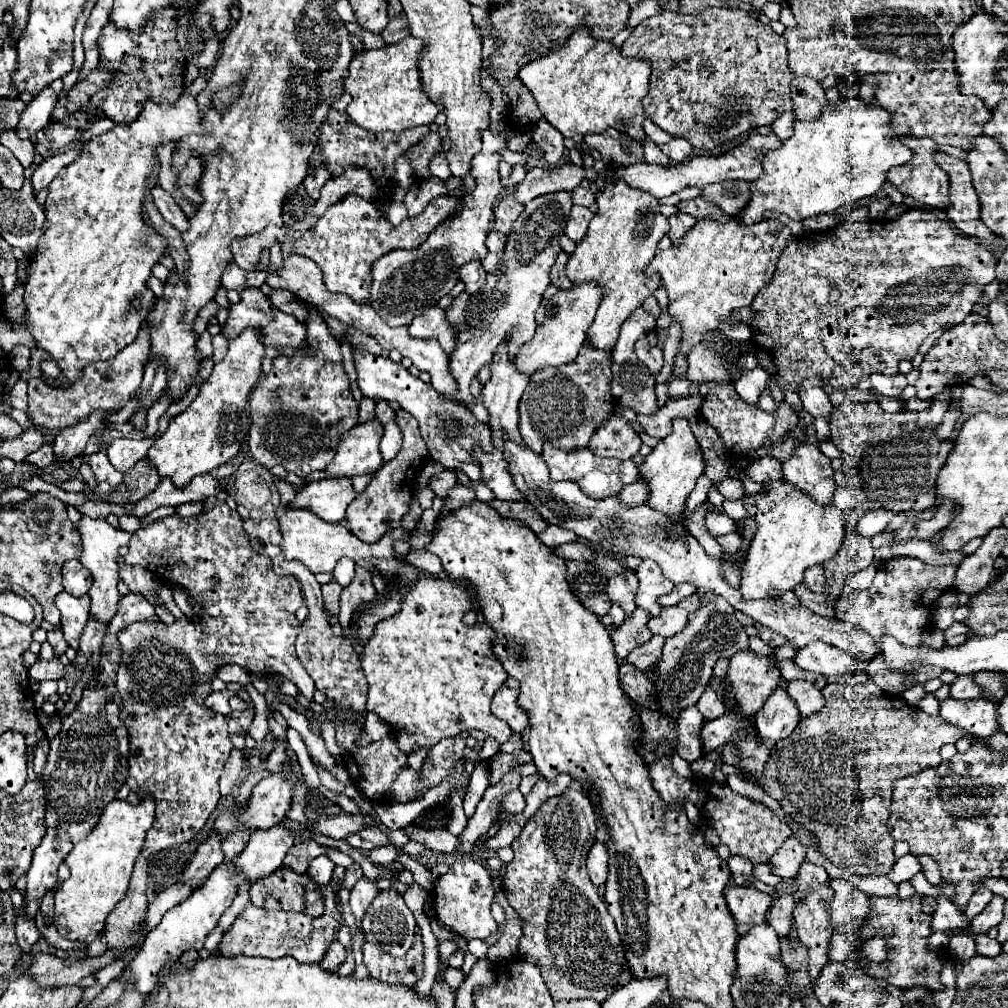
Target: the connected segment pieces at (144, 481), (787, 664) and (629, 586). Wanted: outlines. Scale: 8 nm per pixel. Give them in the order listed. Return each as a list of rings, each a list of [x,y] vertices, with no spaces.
[[[141,459],[129,473],[125,473],[123,483],[109,497],[109,501],[119,505],[127,501],[139,501],[141,497],[149,495],[159,483],[161,483],[161,477],[157,477],[157,469],[149,465],[149,459]]]
[[[783,661],[783,663],[781,663],[781,675],[783,675],[783,679],[785,679],[785,681],[796,679],[815,681],[815,679],[823,677],[823,675],[809,673],[809,671],[803,671],[803,669],[799,669],[799,667],[797,667],[793,661]]]
[[[629,571],[627,577],[613,577],[607,585],[607,597],[613,605],[621,605],[625,611],[625,617],[637,609],[635,605],[635,593],[637,593],[637,577],[635,571]]]

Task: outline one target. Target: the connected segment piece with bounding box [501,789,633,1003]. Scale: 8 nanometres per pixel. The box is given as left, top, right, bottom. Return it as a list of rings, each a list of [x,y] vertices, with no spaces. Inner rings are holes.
[[[567,789],[565,793],[547,799],[535,811],[535,815],[521,829],[521,835],[513,843],[515,857],[505,867],[501,889],[509,897],[511,907],[525,921],[523,937],[519,941],[519,953],[525,961],[537,965],[541,975],[553,995],[553,999],[577,999],[593,997],[603,1003],[617,987],[627,985],[633,977],[623,955],[623,945],[615,929],[613,917],[605,909],[605,901],[599,897],[597,887],[589,881],[585,859],[595,843],[595,813],[591,801],[577,789]]]

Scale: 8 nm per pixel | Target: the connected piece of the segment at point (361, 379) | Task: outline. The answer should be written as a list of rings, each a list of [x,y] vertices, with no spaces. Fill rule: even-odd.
[[[361,349],[353,351],[353,363],[357,371],[357,385],[363,397],[387,399],[387,401],[395,399],[401,405],[401,409],[405,409],[419,421],[423,441],[427,443],[427,449],[433,461],[441,463],[445,469],[459,469],[471,481],[481,483],[481,473],[479,473],[481,467],[473,457],[473,449],[481,447],[485,453],[493,451],[491,437],[489,437],[491,431],[485,425],[475,421],[475,417],[463,405],[447,401],[445,395],[435,391],[431,383],[425,383],[419,377],[413,377],[401,363],[393,363],[387,357],[361,353]]]

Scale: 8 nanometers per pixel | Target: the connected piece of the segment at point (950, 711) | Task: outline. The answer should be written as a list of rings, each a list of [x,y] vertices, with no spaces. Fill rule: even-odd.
[[[945,699],[945,701],[941,701],[939,715],[947,723],[961,727],[969,735],[975,735],[975,737],[987,739],[987,737],[991,737],[993,733],[999,731],[997,705],[987,701],[987,699],[981,699],[981,701]]]

